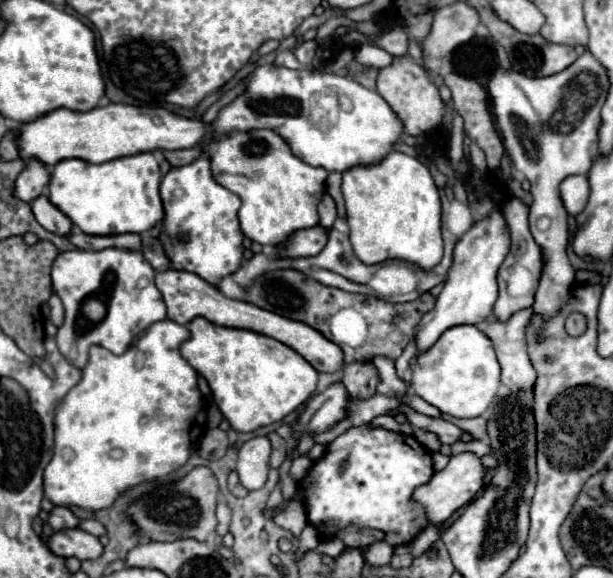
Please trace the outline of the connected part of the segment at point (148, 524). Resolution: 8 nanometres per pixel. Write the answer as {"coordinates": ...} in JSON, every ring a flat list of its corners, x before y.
{"coordinates":[[196,466,184,478,172,484,158,484,152,492,144,494,144,500,134,500,126,514,136,526,140,536,150,538,152,542,174,542,184,538,194,538,198,542,206,542,208,534,216,530,216,496,218,496,218,482,210,468]]}

